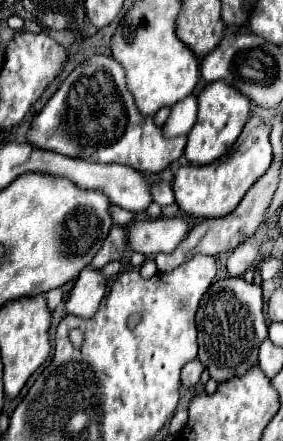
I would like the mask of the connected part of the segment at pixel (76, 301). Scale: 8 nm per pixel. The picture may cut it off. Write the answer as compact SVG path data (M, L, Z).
M84 268L84 272L80 272L74 288L70 290L64 302L66 314L74 314L80 318L92 318L104 294L106 294L106 280L102 272Z

